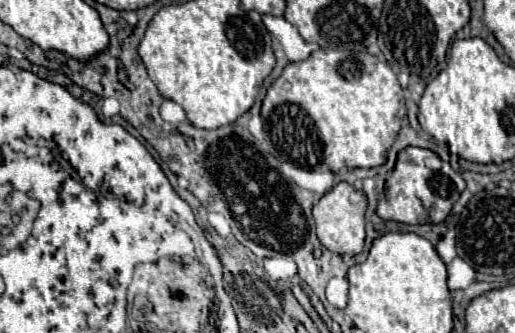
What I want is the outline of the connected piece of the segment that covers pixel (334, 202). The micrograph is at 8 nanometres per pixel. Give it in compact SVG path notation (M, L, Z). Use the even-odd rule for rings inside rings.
M338 183L314 205L316 235L320 243L338 255L358 255L364 249L364 213L366 213L366 195L364 191L354 189L350 183Z

